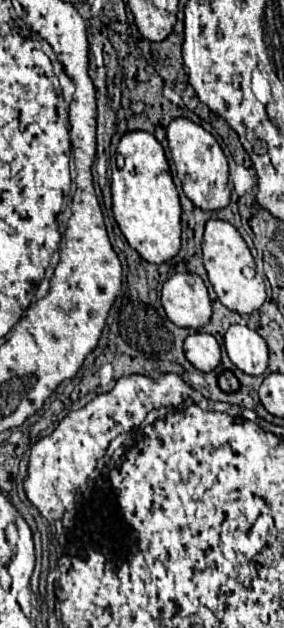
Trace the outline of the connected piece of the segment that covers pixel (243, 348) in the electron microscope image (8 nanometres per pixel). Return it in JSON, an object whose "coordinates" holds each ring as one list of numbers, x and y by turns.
{"coordinates":[[232,324,224,334,230,360,250,376,262,376,268,368,268,346,264,338,246,324]]}

